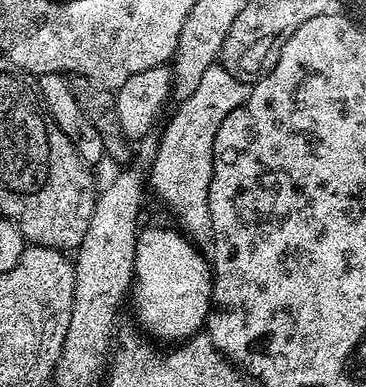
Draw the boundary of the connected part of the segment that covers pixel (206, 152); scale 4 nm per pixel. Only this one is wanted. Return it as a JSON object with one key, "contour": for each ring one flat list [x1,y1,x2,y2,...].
{"contour":[[214,63,203,71,203,79,199,79,199,87,195,87,194,93,180,102,173,113,173,118,169,122,164,122,165,130,159,133,157,142,157,154,153,157,151,168,153,168,153,177,151,173,151,189,157,192,157,197,166,205,173,209,177,216,176,224,198,246,205,247,212,242,213,232,211,231,211,207,209,206,209,188,211,187,211,175,213,174,213,148,215,147,215,135,219,135,219,123,235,111,249,97,250,86,242,78,231,75,225,66,220,63]]}

